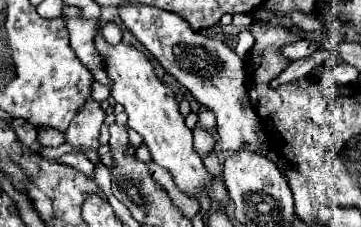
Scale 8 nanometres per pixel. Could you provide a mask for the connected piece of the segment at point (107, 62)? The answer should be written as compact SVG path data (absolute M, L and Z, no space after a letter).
M100 27L96 29L94 45L98 49L98 55L102 57L102 67L110 79L112 97L116 103L124 105L124 111L128 113L128 127L142 135L154 161L172 173L178 189L188 193L190 197L196 197L200 193L200 189L204 185L208 185L210 199L228 201L224 183L206 173L200 155L192 149L192 131L184 125L184 117L178 111L174 93L170 91L168 85L160 83L148 57L142 51L138 51L136 47L126 45L126 43L108 45L100 33Z

